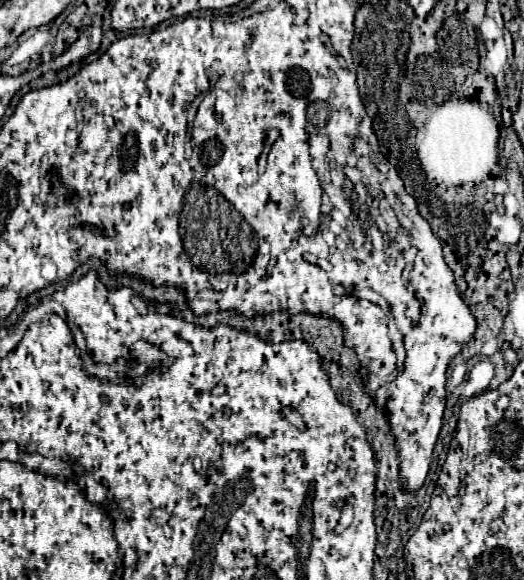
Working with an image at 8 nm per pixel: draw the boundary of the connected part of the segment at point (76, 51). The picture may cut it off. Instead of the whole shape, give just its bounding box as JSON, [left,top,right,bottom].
[47,27,103,71]

